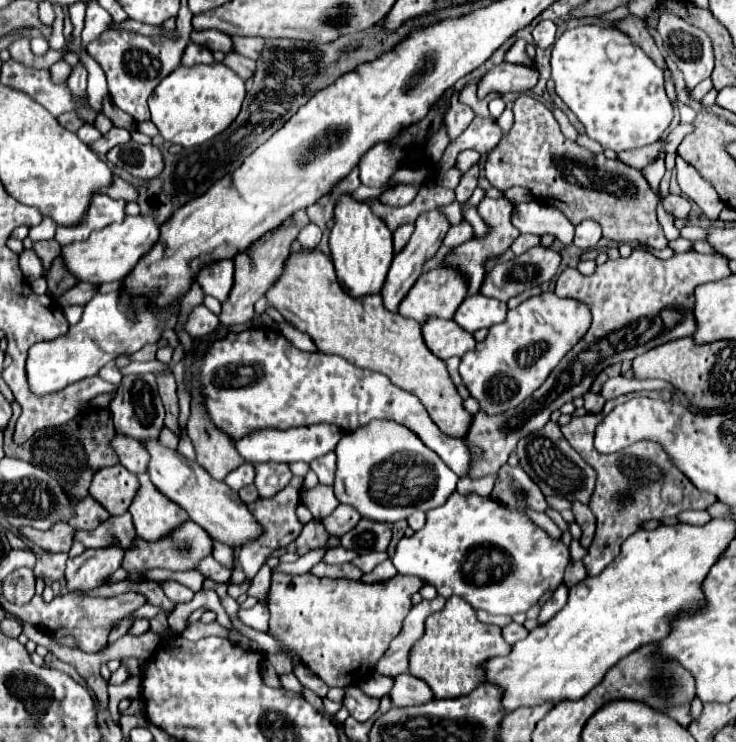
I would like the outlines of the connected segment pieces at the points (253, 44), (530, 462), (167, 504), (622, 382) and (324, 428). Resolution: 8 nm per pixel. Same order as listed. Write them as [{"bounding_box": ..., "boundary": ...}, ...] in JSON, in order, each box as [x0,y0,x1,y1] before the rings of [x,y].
[{"bounding_box":[233,37,265,61],"boundary":[[[233,37],[233,43],[235,43],[235,51],[257,61],[261,59],[261,53],[265,49],[265,39],[261,37]]]},{"bounding_box":[517,421,597,503],"boundary":[[[549,421],[543,429],[523,437],[517,443],[517,455],[525,473],[529,473],[529,477],[541,487],[545,495],[589,503],[589,497],[593,495],[597,483],[597,473],[587,461],[583,461],[583,457],[579,457],[577,451],[571,449],[557,423]]]},{"bounding_box":[129,473,187,541],"boundary":[[[147,473],[137,475],[137,479],[141,481],[141,489],[137,489],[137,497],[133,497],[129,511],[133,515],[137,535],[145,541],[157,541],[187,517],[179,505],[173,505],[173,501],[157,493],[157,487],[149,481]]]},{"bounding_box":[601,377,675,401],"boundary":[[[613,377],[613,379],[607,379],[603,383],[603,389],[601,389],[601,395],[609,401],[609,399],[615,399],[615,397],[621,397],[621,395],[627,395],[631,391],[649,391],[649,389],[669,389],[675,396],[675,387],[671,383],[665,383],[665,381],[659,381],[659,379],[645,379],[645,381],[639,381],[635,377]]]},{"bounding_box":[235,425,343,463],"boundary":[[[303,425],[297,429],[261,429],[255,431],[239,441],[235,441],[237,451],[245,461],[249,463],[263,463],[263,461],[275,461],[275,463],[293,463],[293,461],[305,461],[311,463],[315,457],[323,457],[325,453],[331,453],[337,445],[337,441],[343,437],[343,431],[337,429],[337,425]]]}]

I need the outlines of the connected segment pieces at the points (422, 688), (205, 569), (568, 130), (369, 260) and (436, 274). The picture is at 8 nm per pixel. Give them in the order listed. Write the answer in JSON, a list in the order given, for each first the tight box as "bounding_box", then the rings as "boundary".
[{"bounding_box":[389,673,433,707],"boundary":[[[401,673],[395,677],[395,685],[389,697],[395,707],[411,707],[411,705],[423,705],[425,701],[431,701],[433,691],[419,677],[413,677],[411,673]]]},{"bounding_box":[197,557,231,583],"boundary":[[[205,557],[199,567],[197,567],[205,577],[211,577],[215,581],[223,581],[223,583],[229,583],[229,577],[231,577],[231,571],[223,565],[219,565],[217,561],[213,561],[213,557]]]},{"bounding_box":[553,109,577,141],"boundary":[[[555,109],[555,111],[553,111],[553,115],[555,115],[555,119],[559,121],[563,135],[565,135],[569,141],[575,141],[575,139],[577,139],[577,131],[575,131],[575,127],[569,123],[567,115],[565,115],[561,109]]]},{"bounding_box":[329,195,393,299],"boundary":[[[349,195],[337,201],[335,225],[331,229],[329,247],[337,279],[339,283],[343,283],[341,287],[345,289],[345,293],[355,299],[381,293],[389,265],[393,261],[393,241],[387,225],[377,215],[373,215],[365,203],[355,201]]]},{"bounding_box":[399,267,467,325],"boundary":[[[435,267],[433,271],[421,275],[417,283],[409,289],[405,299],[399,305],[399,315],[417,321],[423,325],[427,319],[441,317],[441,319],[453,319],[453,313],[457,311],[457,305],[467,297],[467,281],[461,279],[461,275],[455,269],[445,269],[445,267]]]}]

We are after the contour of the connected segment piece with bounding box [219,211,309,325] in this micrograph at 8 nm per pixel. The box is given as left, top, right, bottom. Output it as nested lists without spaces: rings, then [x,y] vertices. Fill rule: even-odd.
[[[297,211],[289,221],[285,221],[281,227],[275,231],[263,235],[257,239],[247,251],[239,253],[233,263],[235,263],[235,285],[231,289],[229,299],[223,303],[223,311],[219,315],[221,325],[233,325],[233,323],[249,323],[255,315],[253,305],[259,297],[265,295],[265,291],[277,281],[277,277],[283,271],[283,261],[291,253],[291,241],[299,235],[299,231],[309,223],[305,211]]]

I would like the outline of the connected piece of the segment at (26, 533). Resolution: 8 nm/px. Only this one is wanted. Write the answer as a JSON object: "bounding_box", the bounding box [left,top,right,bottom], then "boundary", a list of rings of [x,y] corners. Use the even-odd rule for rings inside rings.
{"bounding_box":[19,523,73,553],"boundary":[[[57,523],[47,531],[37,531],[33,527],[21,527],[19,533],[49,553],[61,553],[61,551],[67,553],[73,543],[73,529],[67,523]]]}

